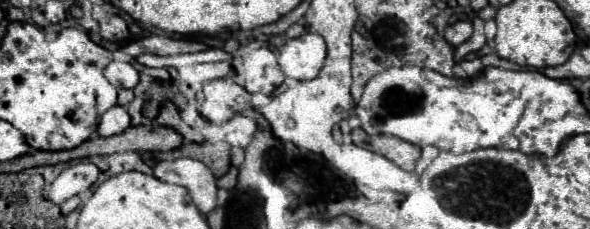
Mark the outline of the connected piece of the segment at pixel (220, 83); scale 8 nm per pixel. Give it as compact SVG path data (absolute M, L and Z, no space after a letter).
M216 79L204 85L202 117L210 123L224 123L250 109L252 95L232 79Z

